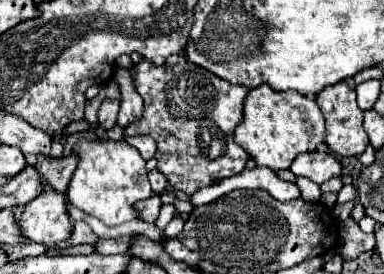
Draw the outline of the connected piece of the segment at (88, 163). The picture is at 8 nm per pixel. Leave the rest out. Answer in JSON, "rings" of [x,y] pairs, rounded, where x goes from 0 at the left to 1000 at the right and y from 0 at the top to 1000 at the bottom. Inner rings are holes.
{"rings":[[[219,504],[198,518],[193,547],[208,562],[208,591],[172,693],[177,737],[208,759],[214,774],[266,803],[276,825],[307,825],[339,803],[359,803],[349,745],[401,708],[375,606],[380,591],[365,569],[365,555],[333,533],[328,518],[297,518],[297,511],[234,518]]]}

